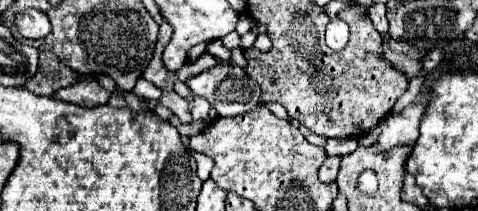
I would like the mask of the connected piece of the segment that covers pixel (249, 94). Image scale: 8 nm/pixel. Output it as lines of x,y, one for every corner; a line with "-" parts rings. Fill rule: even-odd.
221,62
221,64
213,66
213,68
209,68
209,70
203,70
201,74
197,74
193,78
187,78
185,84
189,86
189,90
195,96
203,96
205,100
209,100
209,104
219,112
219,116
245,114
253,106
259,104
259,96
261,96
259,84
251,76
247,76
247,72
243,68
227,64
227,62

